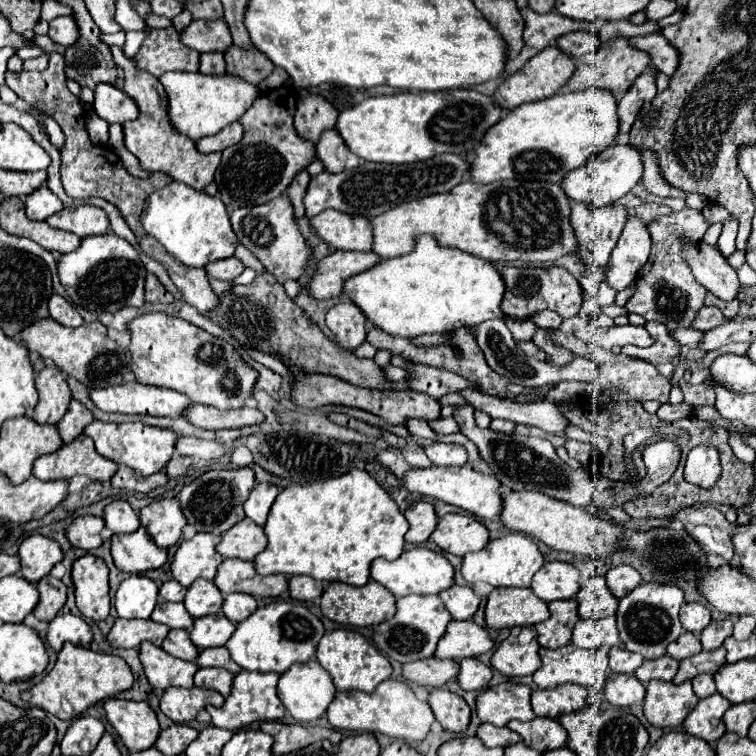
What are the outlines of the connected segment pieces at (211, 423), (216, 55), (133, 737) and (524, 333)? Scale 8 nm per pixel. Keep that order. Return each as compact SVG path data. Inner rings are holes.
M192 403L184 417L202 429L240 429L246 425L260 425L266 417L260 409L236 409L236 411L220 411L216 407L208 407L208 405L196 405Z
M212 51L208 55L200 55L200 71L202 73L216 73L222 75L224 69L224 55L220 55L220 51Z
M108 699L104 703L106 719L120 735L122 743L130 753L150 749L160 733L156 713L144 701L128 699Z
M504 317L506 327L510 329L513 339L516 341L524 341L524 339L532 339L532 335L538 331L538 325L532 319L512 319L512 317Z

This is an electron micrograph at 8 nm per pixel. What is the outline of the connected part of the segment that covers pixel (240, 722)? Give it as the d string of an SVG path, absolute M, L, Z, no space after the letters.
M240 671L234 677L232 693L226 697L222 707L206 707L206 711L212 717L212 725L238 731L240 727L246 727L254 721L278 721L284 717L284 705L276 695L276 683L278 675L276 673L254 673L254 671Z

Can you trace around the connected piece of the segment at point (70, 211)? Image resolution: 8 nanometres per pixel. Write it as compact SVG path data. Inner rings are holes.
M78 205L78 207L64 207L60 213L46 219L50 227L76 233L80 237L102 235L108 233L110 221L104 209L94 205Z

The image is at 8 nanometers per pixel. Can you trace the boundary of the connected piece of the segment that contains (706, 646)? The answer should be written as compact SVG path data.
M724 619L724 621L712 621L700 635L702 639L702 649L704 651L714 651L718 647L722 647L724 639L732 635L732 621Z

